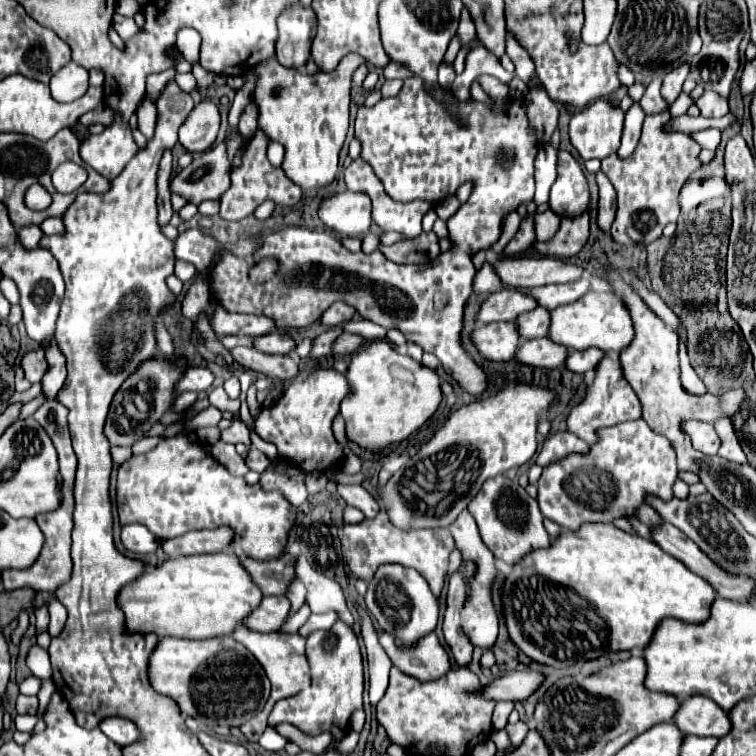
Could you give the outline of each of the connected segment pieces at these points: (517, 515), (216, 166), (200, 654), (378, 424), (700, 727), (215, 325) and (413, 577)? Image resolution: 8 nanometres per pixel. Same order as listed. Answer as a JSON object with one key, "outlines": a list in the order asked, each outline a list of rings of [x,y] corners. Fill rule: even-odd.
{"outlines":[[[[508,476],[488,478],[482,490],[476,494],[476,498],[470,502],[468,510],[470,514],[474,514],[482,540],[486,542],[490,552],[508,564],[516,564],[522,556],[526,556],[526,552],[532,552],[536,548],[546,548],[550,544],[550,538],[542,524],[538,502],[530,498],[526,490]]],[[[224,142],[216,144],[196,154],[192,164],[170,180],[170,192],[180,194],[196,206],[204,200],[220,200],[230,188],[230,170]]],[[[232,636],[226,638],[208,638],[202,642],[190,642],[184,638],[160,638],[158,646],[150,654],[148,662],[148,678],[154,690],[160,694],[174,698],[182,714],[194,718],[200,726],[228,726],[238,728],[250,718],[254,718],[266,704],[270,696],[270,682],[258,664],[258,660]]],[[[374,340],[372,344],[352,354],[346,372],[350,394],[340,404],[340,414],[346,422],[346,438],[358,444],[366,454],[382,454],[390,444],[402,442],[418,430],[440,406],[440,376],[436,370],[400,356],[388,342]],[[402,394],[406,398],[406,414],[402,414]]],[[[694,694],[682,698],[682,710],[674,714],[674,724],[684,730],[684,734],[694,736],[724,736],[730,732],[730,720],[726,712],[710,698]]],[[[214,306],[210,326],[218,336],[236,334],[236,336],[262,336],[274,330],[274,320],[266,316],[252,316],[252,314],[230,314],[222,306]]],[[[398,564],[380,566],[376,576],[368,582],[366,592],[366,608],[370,616],[378,622],[380,630],[386,634],[394,634],[398,638],[398,646],[414,646],[418,638],[436,630],[438,624],[438,600],[430,592],[428,582],[412,568],[404,568]]]]}

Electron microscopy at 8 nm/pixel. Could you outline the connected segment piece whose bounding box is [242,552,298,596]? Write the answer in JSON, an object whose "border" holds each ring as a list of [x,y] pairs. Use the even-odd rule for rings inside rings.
{"border":[[[286,552],[278,560],[270,562],[256,562],[250,558],[242,560],[242,566],[246,566],[246,572],[254,578],[254,584],[262,588],[264,596],[268,594],[284,594],[286,586],[290,584],[292,578],[296,578],[294,568],[296,568],[296,554]]]}

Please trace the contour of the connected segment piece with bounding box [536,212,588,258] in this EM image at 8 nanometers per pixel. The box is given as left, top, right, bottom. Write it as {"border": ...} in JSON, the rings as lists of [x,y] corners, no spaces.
{"border":[[[588,212],[574,218],[562,218],[556,236],[548,242],[536,242],[536,248],[546,256],[568,258],[582,250],[586,238],[588,238]]]}

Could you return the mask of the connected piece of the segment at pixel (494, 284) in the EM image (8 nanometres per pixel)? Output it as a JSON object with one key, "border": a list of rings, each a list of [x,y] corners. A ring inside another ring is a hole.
{"border":[[[484,266],[484,268],[478,270],[478,274],[476,274],[474,290],[476,290],[476,292],[482,292],[482,294],[490,294],[490,292],[502,292],[502,290],[510,290],[510,288],[498,280],[496,272],[494,272],[490,266]]]}

